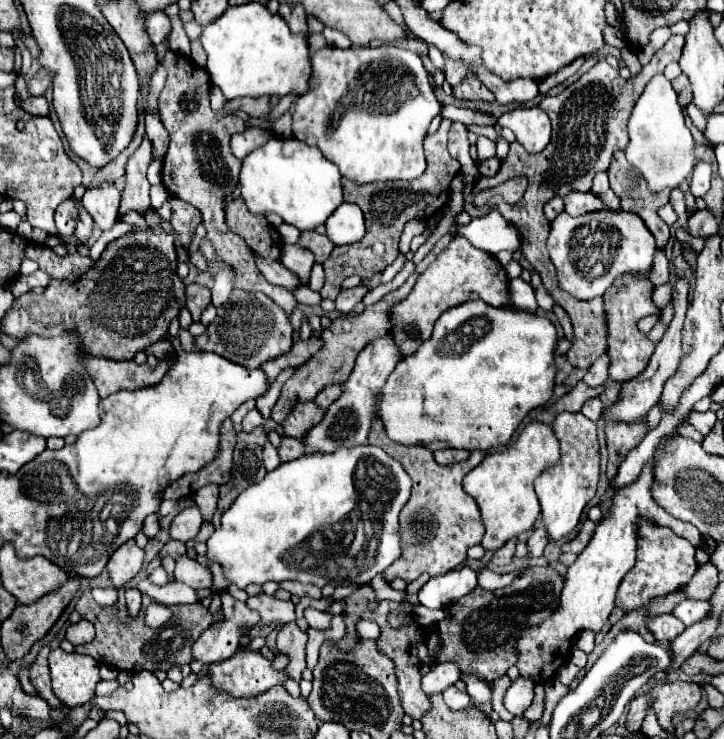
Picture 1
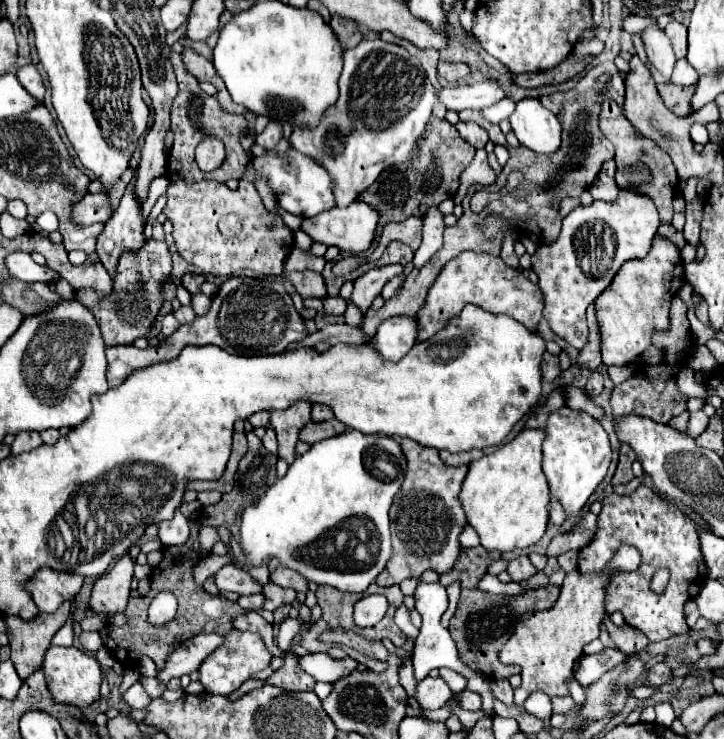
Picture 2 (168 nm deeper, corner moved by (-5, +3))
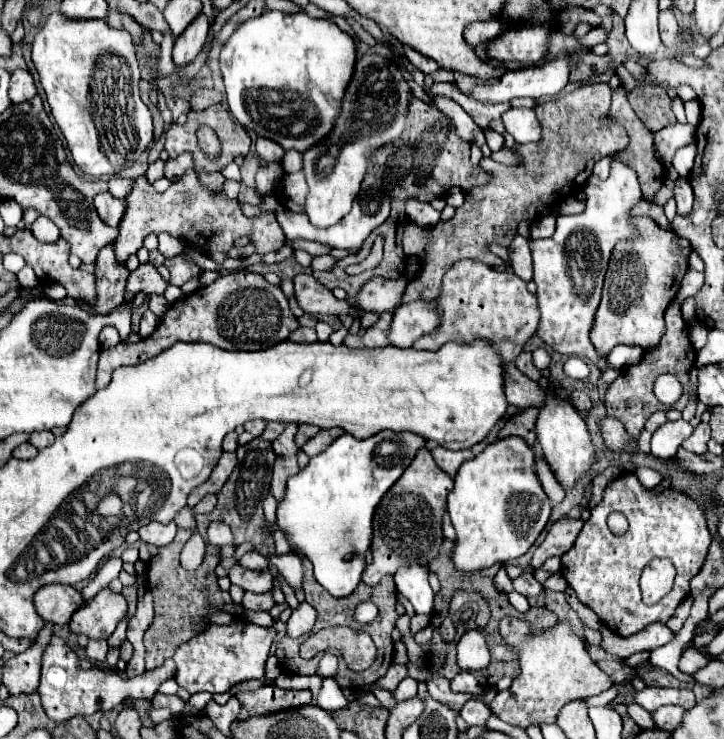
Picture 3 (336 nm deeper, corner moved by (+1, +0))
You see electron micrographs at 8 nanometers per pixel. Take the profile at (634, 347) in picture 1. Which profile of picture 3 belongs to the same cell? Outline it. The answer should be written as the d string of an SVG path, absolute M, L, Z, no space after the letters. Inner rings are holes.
M636 217L634 223L638 225L638 241L620 241L614 247L610 267L606 271L606 281L602 289L602 301L598 305L598 311L594 315L594 325L590 331L590 341L596 347L600 357L606 357L616 345L638 345L642 349L650 349L660 343L666 327L664 327L664 311L668 303L676 297L682 275L688 269L688 253L690 243L682 237L678 237L672 231L660 229L650 217Z

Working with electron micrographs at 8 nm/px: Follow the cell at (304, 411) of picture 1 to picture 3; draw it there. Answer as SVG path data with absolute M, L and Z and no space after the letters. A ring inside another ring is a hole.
M336 427L336 429L320 429L316 437L312 437L310 441L306 441L306 443L302 445L302 451L304 451L308 457L314 457L314 455L322 453L322 451L324 451L334 439L338 439L342 433L344 433L344 431L338 429L338 427Z

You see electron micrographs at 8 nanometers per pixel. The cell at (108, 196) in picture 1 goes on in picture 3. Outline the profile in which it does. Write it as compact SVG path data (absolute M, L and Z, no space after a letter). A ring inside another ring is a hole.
M54 11L32 41L32 61L82 173L116 175L134 163L134 155L146 151L152 141L152 115L138 93L140 67L130 33L110 27L104 19L70 19Z

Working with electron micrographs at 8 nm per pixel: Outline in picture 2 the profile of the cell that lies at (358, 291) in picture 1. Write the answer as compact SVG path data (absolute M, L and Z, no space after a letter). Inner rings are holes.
M388 264L382 268L374 268L368 270L366 274L362 274L356 282L354 282L354 292L352 292L352 302L360 308L362 316L366 314L366 310L372 306L374 298L382 294L382 288L388 280L392 280L394 276L402 274L404 266L402 264Z

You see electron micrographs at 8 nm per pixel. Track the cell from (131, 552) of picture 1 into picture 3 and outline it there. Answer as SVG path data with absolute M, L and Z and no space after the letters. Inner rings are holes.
M106 587L72 615L70 629L74 633L84 633L90 639L108 639L118 621L126 615L126 609L128 603L124 595Z

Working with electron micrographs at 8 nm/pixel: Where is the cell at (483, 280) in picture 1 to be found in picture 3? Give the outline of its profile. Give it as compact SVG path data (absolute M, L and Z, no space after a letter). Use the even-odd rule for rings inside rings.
M462 259L446 271L436 305L440 325L432 333L422 335L412 345L414 349L434 351L446 341L470 343L474 337L484 337L498 345L506 363L512 363L520 355L524 343L536 333L540 321L536 295L526 289L526 283L518 275L510 271L496 271L476 259Z

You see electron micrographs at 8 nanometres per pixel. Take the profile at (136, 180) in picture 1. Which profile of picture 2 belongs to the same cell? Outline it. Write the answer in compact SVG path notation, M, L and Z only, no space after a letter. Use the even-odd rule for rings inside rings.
M130 182L124 198L120 200L120 206L106 222L106 228L98 238L96 252L110 276L116 274L116 262L120 260L120 254L124 250L136 252L144 244L142 232L144 232L144 218L140 204L134 196L134 182Z

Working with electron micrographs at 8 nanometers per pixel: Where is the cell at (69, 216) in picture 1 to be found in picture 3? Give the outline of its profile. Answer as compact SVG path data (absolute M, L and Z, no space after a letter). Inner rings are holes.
M100 193L94 197L94 207L106 225L116 227L124 213L124 199L116 199L110 193Z

